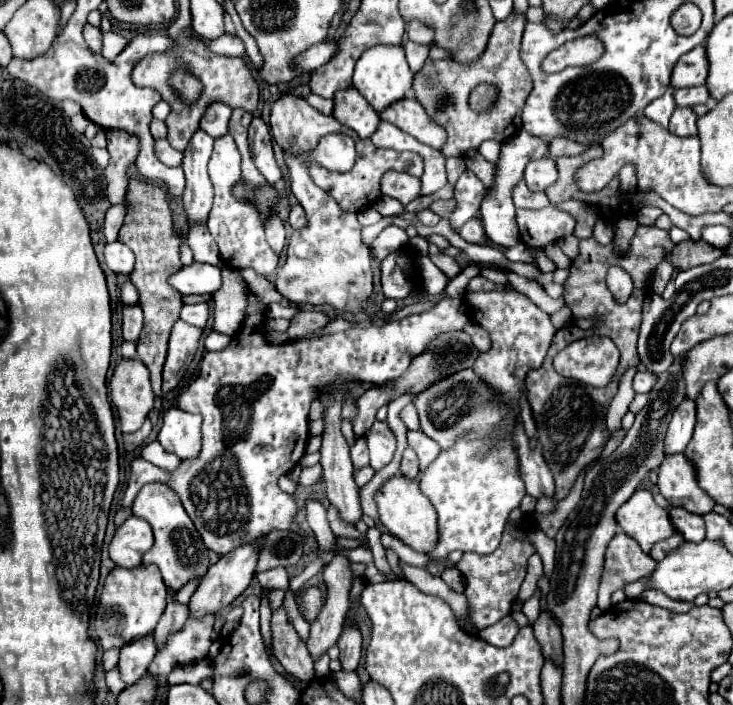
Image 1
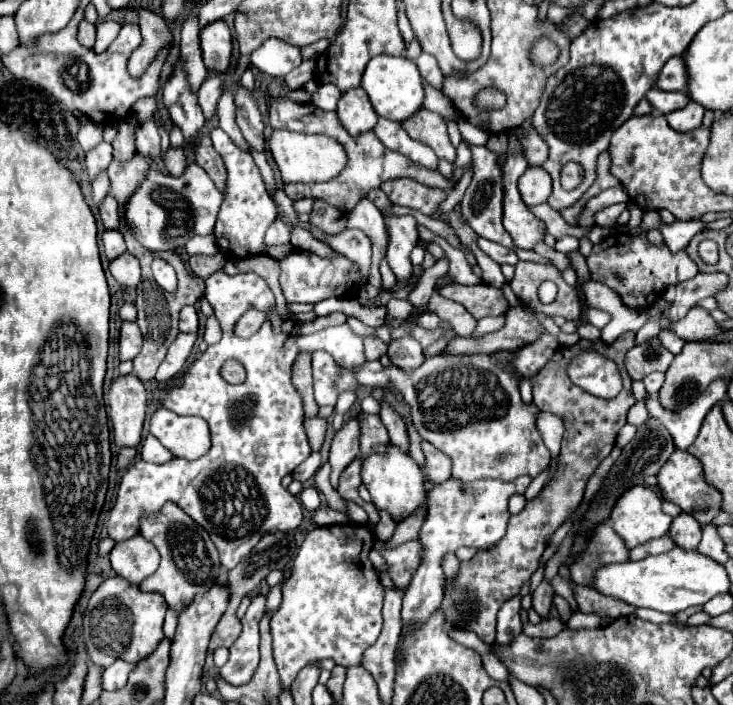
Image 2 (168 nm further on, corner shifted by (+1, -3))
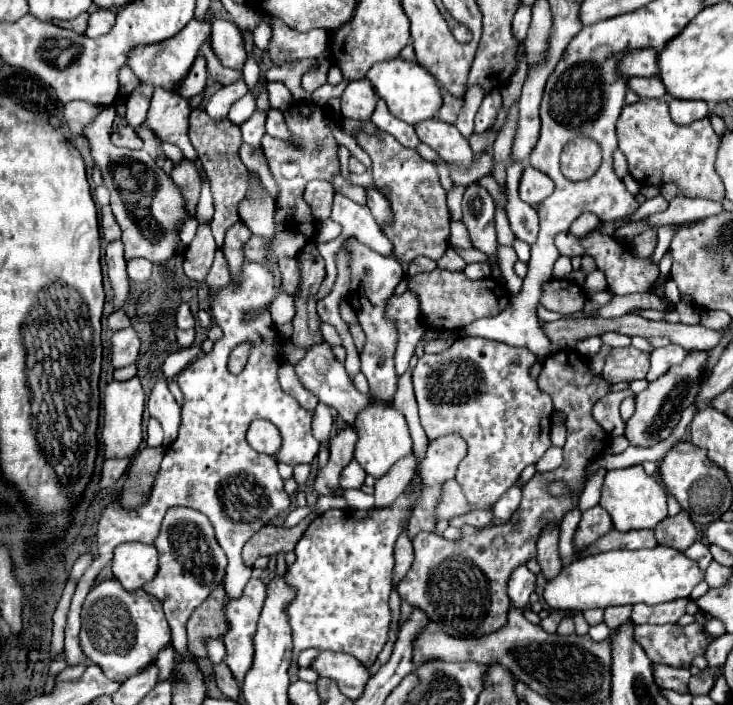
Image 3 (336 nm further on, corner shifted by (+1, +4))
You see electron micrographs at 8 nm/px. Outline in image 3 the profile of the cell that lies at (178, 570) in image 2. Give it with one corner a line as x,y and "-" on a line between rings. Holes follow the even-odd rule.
173,507
165,513
161,523
161,531
155,539
155,549
159,551
159,571
143,591
155,595
165,609
165,617
171,627
173,647
177,653
185,653
187,649
187,619
191,613
209,597
209,593
223,583
225,577
225,551
219,547
211,521
189,507

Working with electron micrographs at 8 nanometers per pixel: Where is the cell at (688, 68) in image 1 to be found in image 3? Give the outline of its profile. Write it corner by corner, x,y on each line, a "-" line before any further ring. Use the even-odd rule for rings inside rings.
639,49
627,53
621,61
621,71
629,77
655,77
657,75
657,53
655,49

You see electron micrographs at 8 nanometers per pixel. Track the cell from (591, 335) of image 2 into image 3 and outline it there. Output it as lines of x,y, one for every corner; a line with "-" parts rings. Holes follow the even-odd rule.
603,333
601,341
611,345
611,347
627,347
627,345
631,345
631,339
621,335
621,333

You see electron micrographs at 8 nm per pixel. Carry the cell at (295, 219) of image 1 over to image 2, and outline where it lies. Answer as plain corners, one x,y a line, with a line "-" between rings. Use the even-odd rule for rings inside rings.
303,198
303,200
297,200
295,202
295,210
299,212
299,220
301,222
307,222
311,218
311,212
313,212
313,198

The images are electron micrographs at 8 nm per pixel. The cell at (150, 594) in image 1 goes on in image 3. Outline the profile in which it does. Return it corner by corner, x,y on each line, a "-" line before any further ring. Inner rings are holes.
115,577
101,581
89,591
81,611
81,649
109,679
123,683
131,675
153,665
159,649
169,641
169,625
157,597
149,597
143,589
129,593

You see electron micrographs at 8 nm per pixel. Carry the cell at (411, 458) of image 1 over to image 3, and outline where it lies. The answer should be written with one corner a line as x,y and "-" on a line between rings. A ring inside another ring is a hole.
355,237
347,239
345,245
353,253
351,261
351,289
349,289
349,303
353,305
359,325
367,335
367,343
361,357
361,373
369,381
371,395
377,397
377,401
385,401
387,405
393,405
393,395
397,391
397,373
393,365
393,353
397,343
397,333
393,321
385,317
385,299
393,293
393,289
403,279
403,267
395,257
383,257
369,247
361,245

